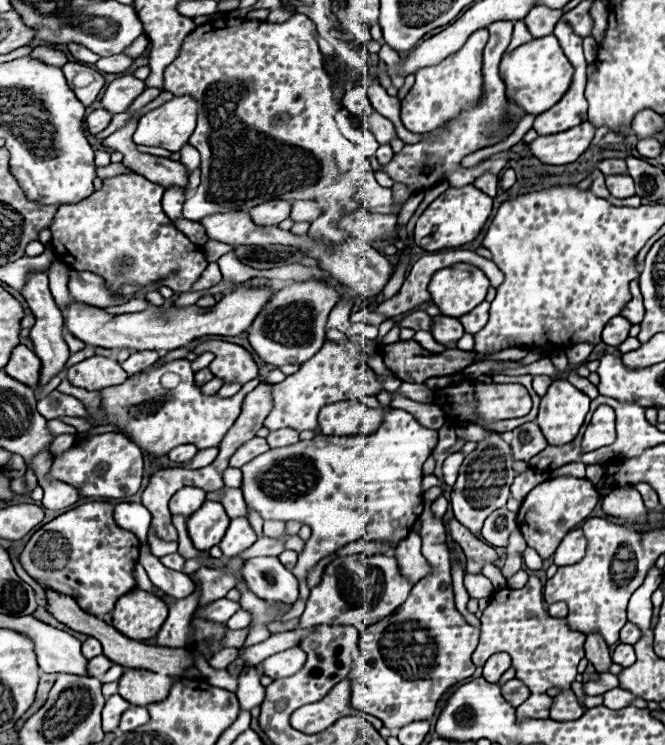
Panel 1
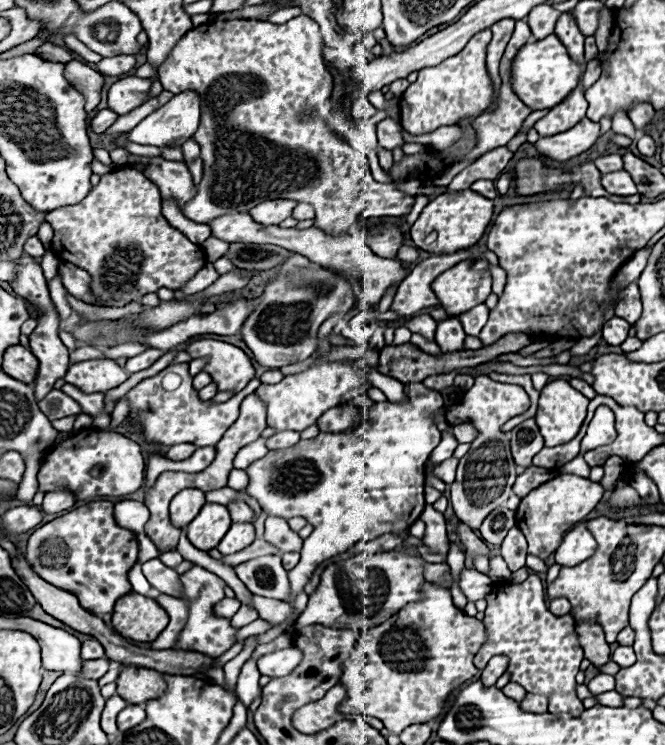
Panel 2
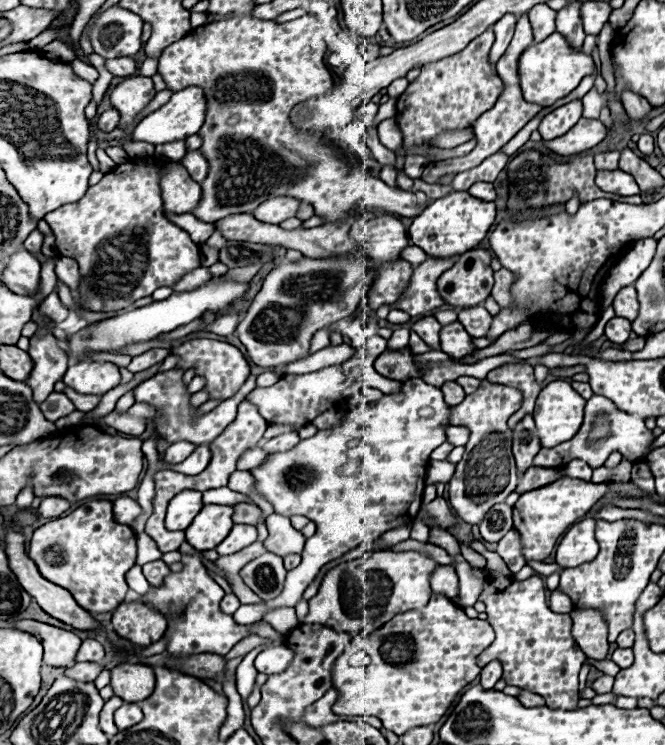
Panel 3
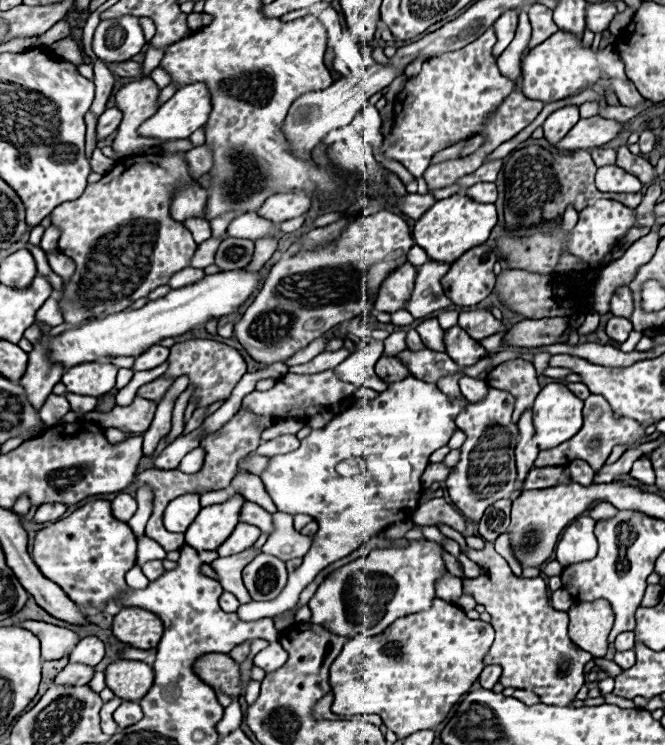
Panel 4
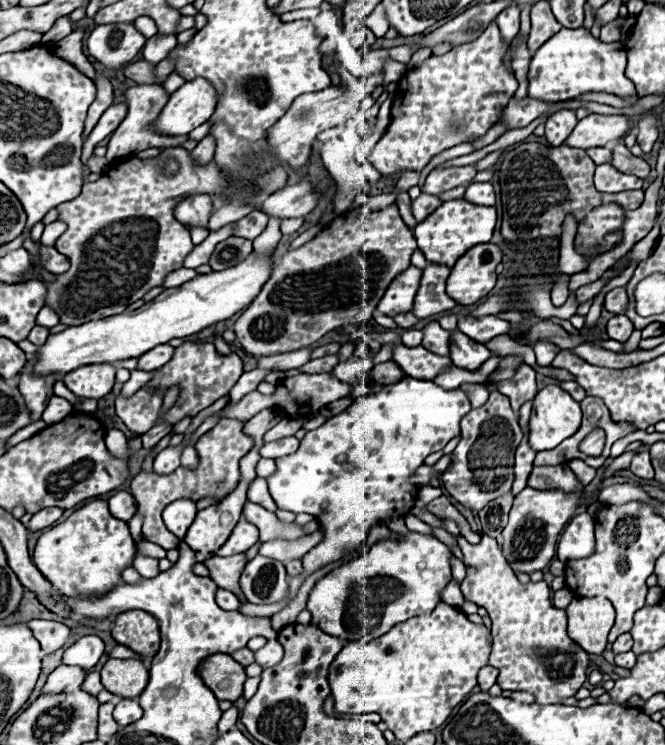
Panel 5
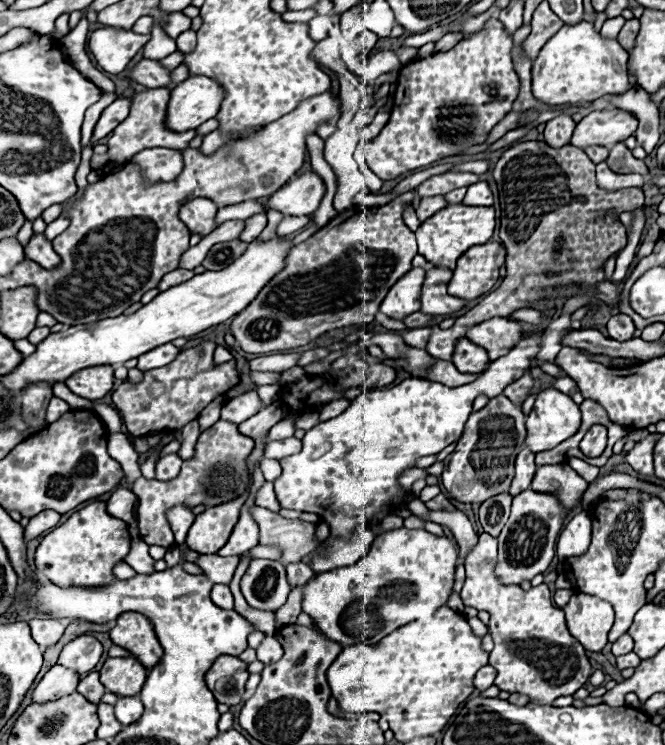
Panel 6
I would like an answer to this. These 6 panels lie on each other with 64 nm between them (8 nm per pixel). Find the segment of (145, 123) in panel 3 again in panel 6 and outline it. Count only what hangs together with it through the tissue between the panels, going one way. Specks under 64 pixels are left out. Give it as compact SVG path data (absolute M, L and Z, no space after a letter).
M190 76L172 88L166 126L174 132L194 130L216 116L222 100L224 88L220 88L216 80L208 76Z

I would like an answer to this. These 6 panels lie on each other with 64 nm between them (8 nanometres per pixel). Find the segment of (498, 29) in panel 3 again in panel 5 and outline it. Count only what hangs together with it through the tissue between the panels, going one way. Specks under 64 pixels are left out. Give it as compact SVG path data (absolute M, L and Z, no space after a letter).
M512 4L508 6L504 12L500 12L500 16L496 18L500 34L506 42L512 42L512 38L518 34L520 30L520 6Z

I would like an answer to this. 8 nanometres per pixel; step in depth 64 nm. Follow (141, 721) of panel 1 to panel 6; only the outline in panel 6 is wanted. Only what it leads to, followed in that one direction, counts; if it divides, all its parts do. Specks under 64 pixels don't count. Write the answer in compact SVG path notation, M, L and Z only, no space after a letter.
M122 696L118 698L118 702L114 704L114 714L116 718L128 726L128 724L134 724L140 716L142 716L142 704L140 704L140 698L138 696Z

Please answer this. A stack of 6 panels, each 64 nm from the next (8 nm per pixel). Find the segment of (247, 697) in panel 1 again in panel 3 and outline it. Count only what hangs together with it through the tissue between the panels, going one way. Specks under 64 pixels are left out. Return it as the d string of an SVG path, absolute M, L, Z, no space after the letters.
M266 644L256 646L250 654L244 656L244 660L240 662L240 666L236 668L236 686L238 686L238 692L240 692L240 696L242 696L244 700L250 696L250 692L252 692L252 688L254 688L256 674L258 674L258 670L254 668L254 658L256 658L256 654L260 654L264 648L266 648Z

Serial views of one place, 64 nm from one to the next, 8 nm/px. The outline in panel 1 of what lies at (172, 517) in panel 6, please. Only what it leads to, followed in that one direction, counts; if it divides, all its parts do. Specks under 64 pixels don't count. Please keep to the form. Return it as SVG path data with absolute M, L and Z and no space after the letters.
M184 486L182 490L178 490L172 500L170 500L170 512L188 518L192 512L196 512L196 508L200 508L200 504L204 504L206 500L206 492L194 486Z

